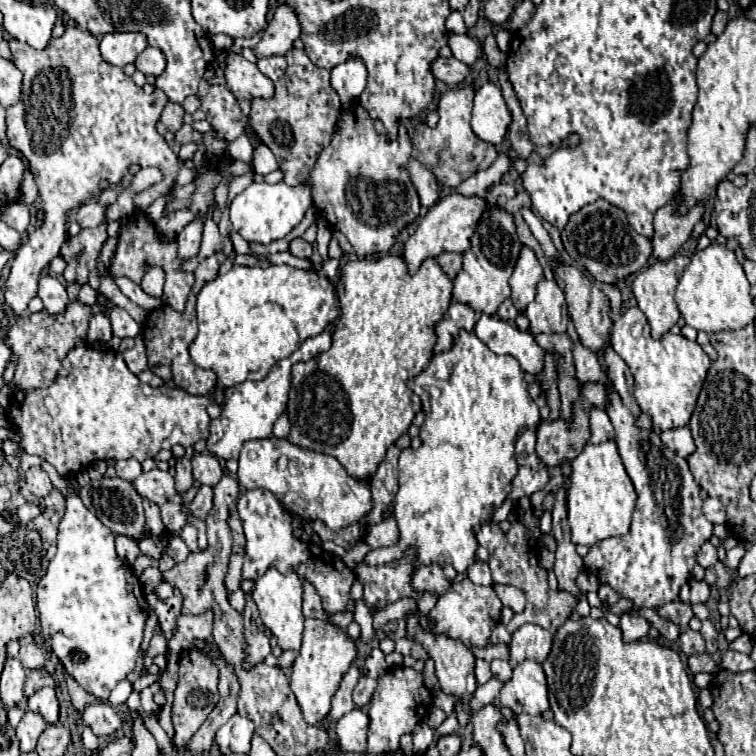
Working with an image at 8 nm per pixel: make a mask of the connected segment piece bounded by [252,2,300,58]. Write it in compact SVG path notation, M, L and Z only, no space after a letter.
M282 2L274 12L272 22L264 30L264 36L252 50L256 58L286 54L292 48L294 40L298 38L300 38L300 20L296 16L296 10L292 8L292 4Z

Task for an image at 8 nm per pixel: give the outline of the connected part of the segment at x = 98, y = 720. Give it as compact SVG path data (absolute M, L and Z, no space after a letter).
M110 704L86 706L84 722L92 728L96 736L114 736L122 728L122 718Z

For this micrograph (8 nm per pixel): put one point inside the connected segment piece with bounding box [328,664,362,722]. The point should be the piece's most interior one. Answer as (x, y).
(342, 703)

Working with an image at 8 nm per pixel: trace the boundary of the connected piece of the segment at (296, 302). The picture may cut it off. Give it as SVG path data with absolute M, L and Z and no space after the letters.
M234 264L226 274L218 274L212 282L206 282L198 294L198 334L190 344L190 356L196 366L212 370L222 388L232 388L246 380L262 380L278 360L292 356L304 340L322 334L336 320L338 310L334 298L334 286L314 272L292 266L248 268Z

